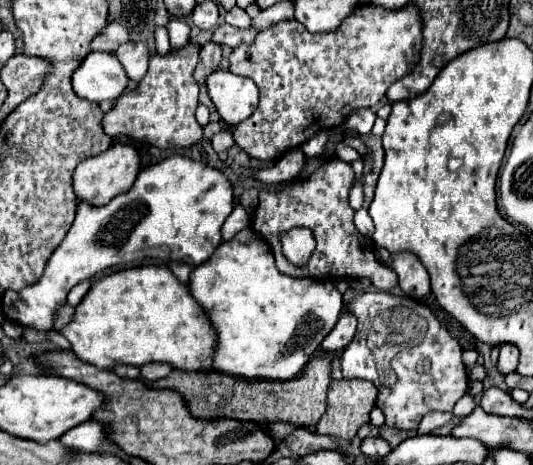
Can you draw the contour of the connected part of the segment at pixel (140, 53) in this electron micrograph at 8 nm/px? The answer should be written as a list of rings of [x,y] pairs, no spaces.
[[[127,42],[127,44],[121,44],[115,52],[117,60],[123,64],[129,80],[133,82],[139,82],[145,72],[147,72],[147,62],[149,62],[149,50],[143,42]]]

